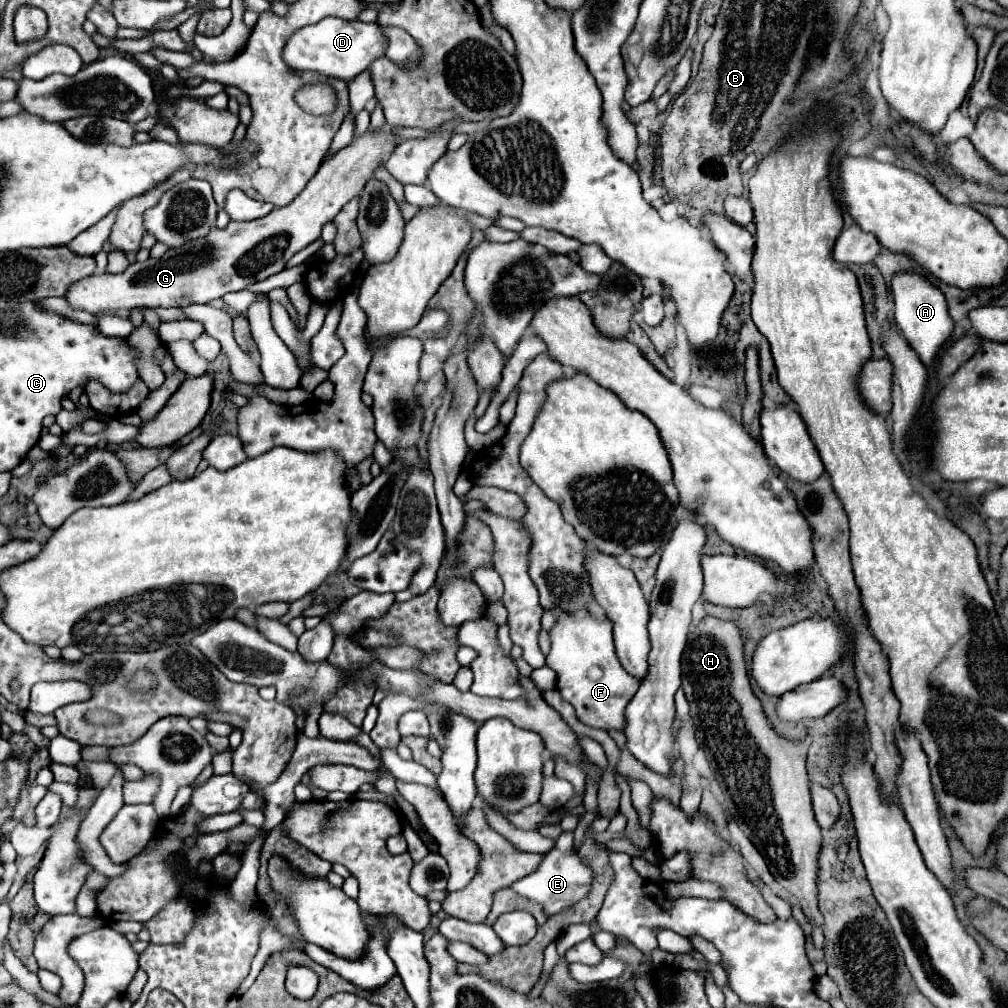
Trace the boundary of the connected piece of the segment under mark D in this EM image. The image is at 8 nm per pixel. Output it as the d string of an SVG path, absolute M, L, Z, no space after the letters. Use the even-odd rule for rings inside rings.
M324 18L318 24L310 24L296 30L288 38L282 50L282 60L292 70L320 72L324 76L348 82L384 54L384 44L386 44L386 38L382 34L382 28L376 22L366 24L360 20L348 22L340 18Z

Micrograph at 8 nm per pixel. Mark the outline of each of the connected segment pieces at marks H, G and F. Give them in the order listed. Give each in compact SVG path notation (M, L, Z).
M704 618L688 638L688 646L682 654L682 688L686 692L690 704L690 716L696 726L696 740L704 750L708 762L712 764L714 778L722 790L724 808L738 822L740 830L750 838L750 842L764 856L770 874L778 884L782 884L788 892L792 892L802 912L806 914L812 926L822 926L824 918L820 916L816 904L816 876L818 876L818 858L822 848L822 830L816 824L810 800L810 782L806 776L806 752L810 746L810 738L790 740L780 736L764 714L762 702L754 696L750 686L750 676L744 660L744 638L740 628L734 622L726 622L720 618Z
M384 128L380 132L364 132L362 136L356 136L346 148L338 150L330 158L326 158L316 176L306 184L306 188L284 208L274 208L268 216L250 220L250 222L228 222L226 228L212 228L212 232L200 240L192 240L192 244L184 244L180 248L170 248L162 258L148 258L146 262L130 264L122 274L100 274L100 276L88 276L68 288L66 300L80 310L86 310L90 314L98 312L114 312L114 310L132 310L132 308L186 308L190 304L208 304L216 298L222 298L228 292L246 290L250 284L266 280L272 274L278 274L286 268L288 260L306 248L310 242L318 240L322 234L322 226L326 222L332 222L336 214L342 210L344 204L360 196L364 184L374 176L374 170L386 162L390 152L396 148L396 144L402 142L400 136L392 134L390 128Z
M566 614L550 632L550 654L546 666L558 674L558 690L576 708L580 722L592 728L624 730L626 704L638 692L640 682L630 676L616 658L610 620L596 620L592 614L576 618Z

